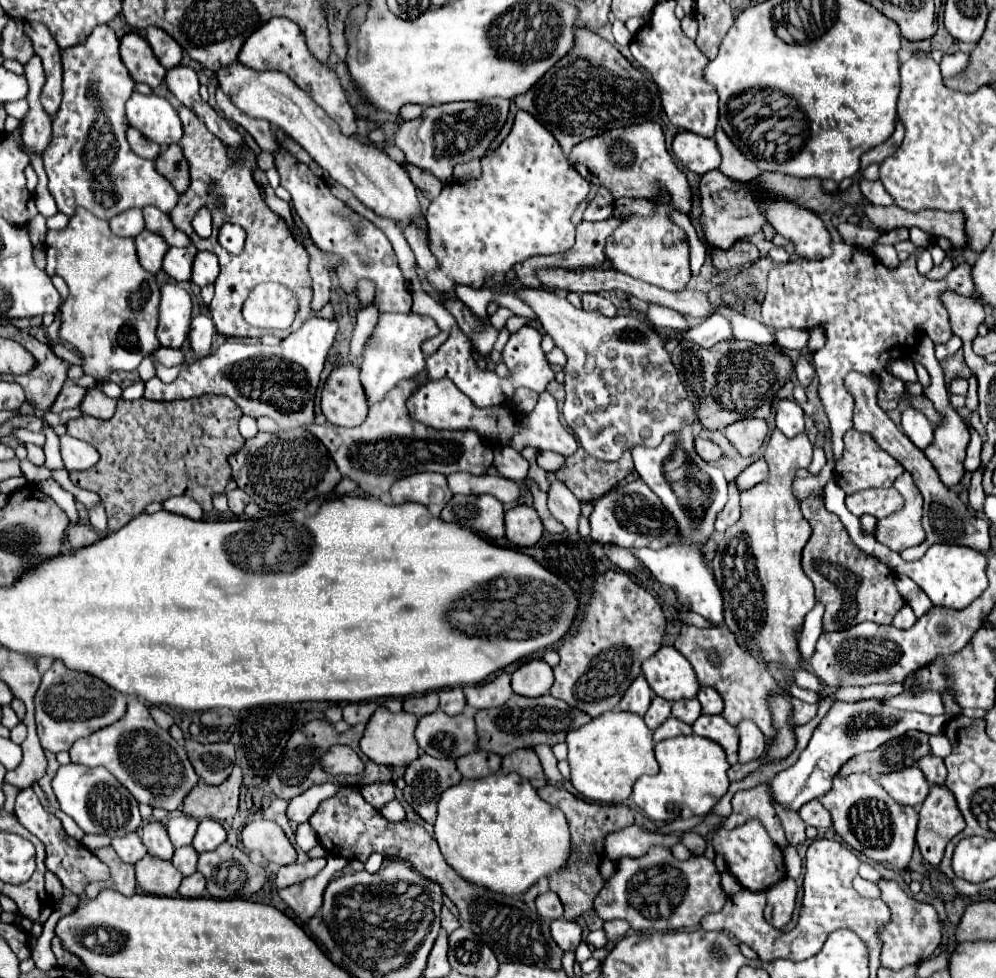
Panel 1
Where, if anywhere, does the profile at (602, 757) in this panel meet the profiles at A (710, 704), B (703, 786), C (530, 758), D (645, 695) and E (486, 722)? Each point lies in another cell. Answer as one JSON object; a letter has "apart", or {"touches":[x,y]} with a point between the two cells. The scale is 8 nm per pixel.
{"A":"apart","B":{"touches":[647,774]},"C":"apart","D":{"touches":[630,712]},"E":{"touches":[577,728]}}

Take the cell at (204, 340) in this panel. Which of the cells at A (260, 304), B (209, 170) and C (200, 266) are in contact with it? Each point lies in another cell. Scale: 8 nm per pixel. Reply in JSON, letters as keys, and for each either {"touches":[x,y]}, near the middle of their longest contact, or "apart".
{"A":"apart","B":{"touches":[212,321]},"C":"apart"}

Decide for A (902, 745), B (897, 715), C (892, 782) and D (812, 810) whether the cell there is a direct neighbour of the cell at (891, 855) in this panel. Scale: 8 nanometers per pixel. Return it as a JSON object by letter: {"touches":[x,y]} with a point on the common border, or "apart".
{"A":{"touches":[859,773]},"B":{"touches":[830,787]},"C":{"touches":[894,798]},"D":{"touches":[828,812]}}

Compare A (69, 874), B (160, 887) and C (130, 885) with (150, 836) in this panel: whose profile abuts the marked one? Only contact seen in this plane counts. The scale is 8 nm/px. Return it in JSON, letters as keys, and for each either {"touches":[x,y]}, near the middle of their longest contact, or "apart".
{"A":"apart","B":{"touches":[158,857]},"C":"apart"}

